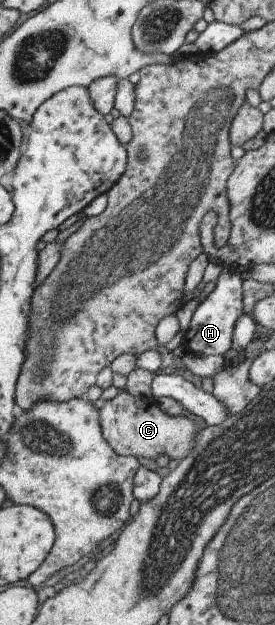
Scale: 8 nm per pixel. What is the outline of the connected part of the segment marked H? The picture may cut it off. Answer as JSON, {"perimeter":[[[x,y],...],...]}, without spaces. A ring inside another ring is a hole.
{"perimeter":[[[223,266],[215,281],[213,291],[195,307],[189,327],[185,331],[184,342],[181,345],[190,356],[222,356],[230,349],[235,321],[243,313],[242,280],[239,271]]]}

